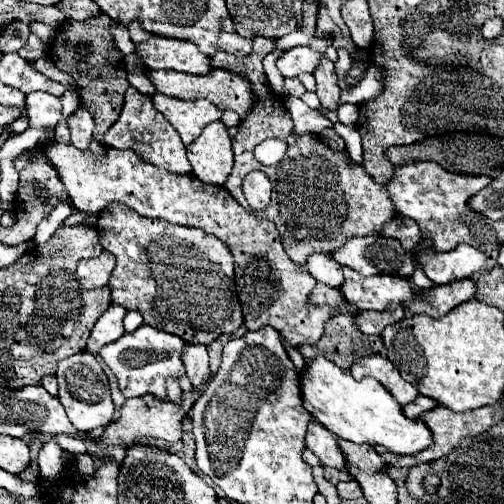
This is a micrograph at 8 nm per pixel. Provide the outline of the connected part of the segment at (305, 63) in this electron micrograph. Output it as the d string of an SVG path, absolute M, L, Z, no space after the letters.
M294 46L278 58L276 66L284 78L294 78L302 72L314 72L316 60L318 60L318 56L316 56L316 52L312 52L312 48Z

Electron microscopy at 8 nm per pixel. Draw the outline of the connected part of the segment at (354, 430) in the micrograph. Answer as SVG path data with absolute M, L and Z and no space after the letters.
M318 356L316 360L308 362L306 372L302 374L302 392L304 406L312 412L312 416L342 440L368 444L372 448L384 446L388 452L400 456L416 454L432 446L430 428L418 418L408 418L402 404L398 404L378 380L366 376L358 382L348 370L338 368L328 358Z

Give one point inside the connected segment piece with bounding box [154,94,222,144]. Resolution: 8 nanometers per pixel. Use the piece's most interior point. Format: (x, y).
(188, 117)

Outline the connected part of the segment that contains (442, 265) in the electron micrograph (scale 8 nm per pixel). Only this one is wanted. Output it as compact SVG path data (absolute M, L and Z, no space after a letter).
M458 244L450 252L416 252L414 256L434 284L450 284L470 278L486 266L486 254L468 244Z

